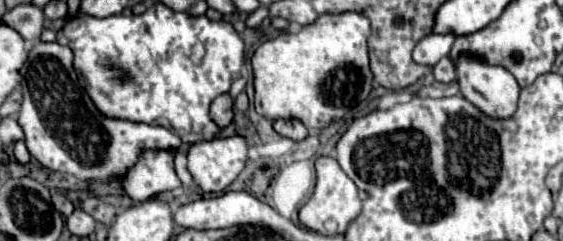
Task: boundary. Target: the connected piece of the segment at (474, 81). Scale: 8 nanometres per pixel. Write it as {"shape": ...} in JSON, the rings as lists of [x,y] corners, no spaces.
{"shape":[[[460,56],[458,66],[458,86],[462,96],[472,102],[480,112],[484,112],[486,116],[500,120],[500,118],[510,118],[516,112],[516,104],[518,104],[518,94],[520,94],[520,86],[514,80],[514,76],[510,72],[506,72],[500,66],[488,66],[480,60],[474,58],[464,58]]]}

